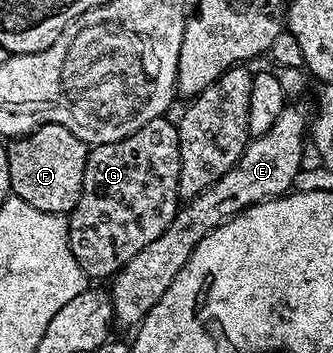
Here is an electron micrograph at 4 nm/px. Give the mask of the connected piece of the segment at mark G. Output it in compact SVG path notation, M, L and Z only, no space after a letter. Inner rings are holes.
M163 116L156 120L148 120L148 124L144 124L144 128L140 128L136 132L132 132L124 140L116 140L112 144L104 144L103 146L95 146L87 153L86 167L84 168L84 184L80 192L80 200L76 204L76 208L68 216L70 227L68 228L68 240L72 248L72 256L76 256L76 264L80 264L80 268L85 272L87 279L106 278L118 273L124 264L128 264L128 260L132 260L132 256L136 256L136 252L140 252L140 248L148 248L148 244L152 244L152 240L156 240L156 236L160 236L164 232L164 228L168 228L168 224L172 224L172 220L178 214L180 199L178 196L178 181L180 180L180 148L178 147L178 128L173 121L169 122L169 117Z

